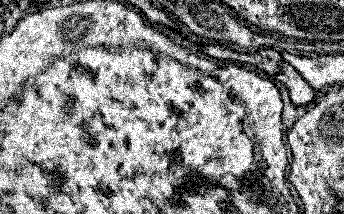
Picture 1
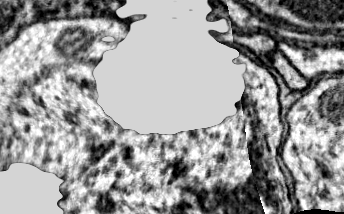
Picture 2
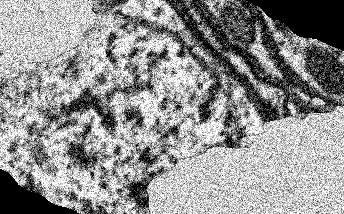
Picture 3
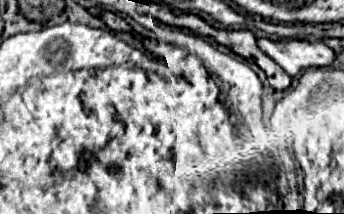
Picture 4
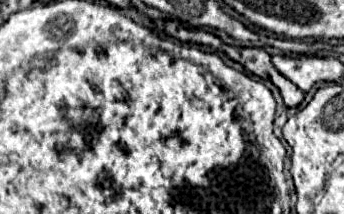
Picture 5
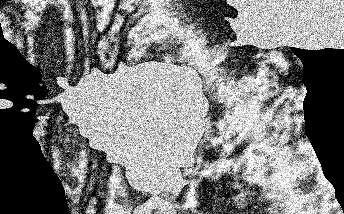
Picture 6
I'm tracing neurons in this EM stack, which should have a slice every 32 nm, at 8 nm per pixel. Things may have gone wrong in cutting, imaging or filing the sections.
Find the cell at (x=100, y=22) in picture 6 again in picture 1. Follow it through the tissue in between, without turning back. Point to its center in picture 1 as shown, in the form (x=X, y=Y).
(x=338, y=69)

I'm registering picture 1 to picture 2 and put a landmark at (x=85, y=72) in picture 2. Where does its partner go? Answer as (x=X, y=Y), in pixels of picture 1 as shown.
(x=88, y=58)

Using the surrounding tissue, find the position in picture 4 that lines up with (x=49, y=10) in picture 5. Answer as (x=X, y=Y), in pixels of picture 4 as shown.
(x=42, y=33)

